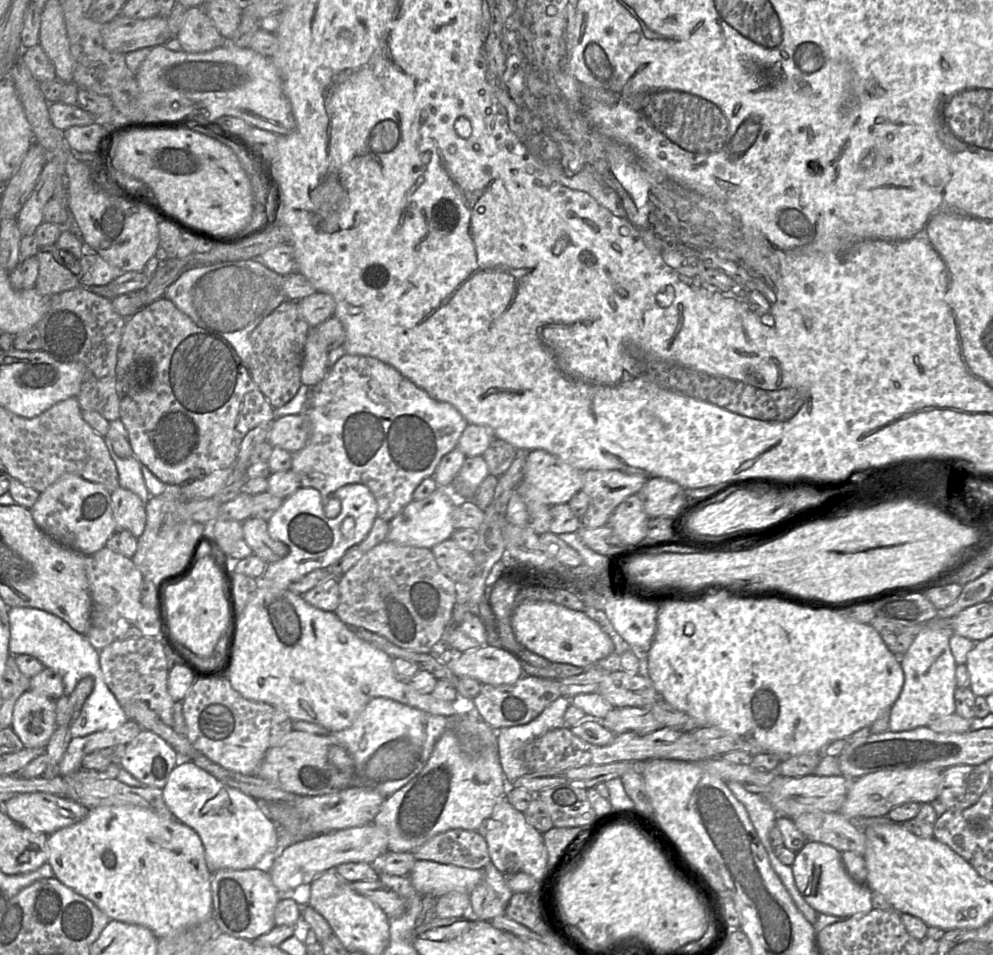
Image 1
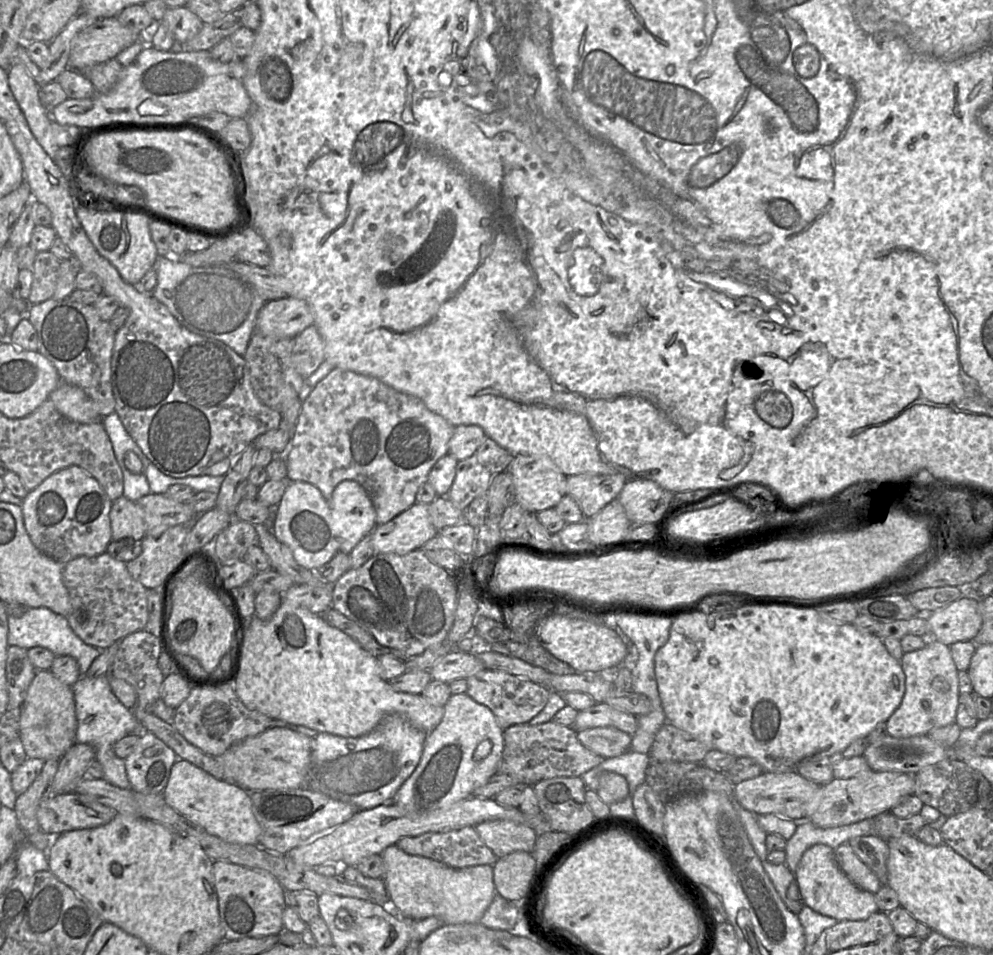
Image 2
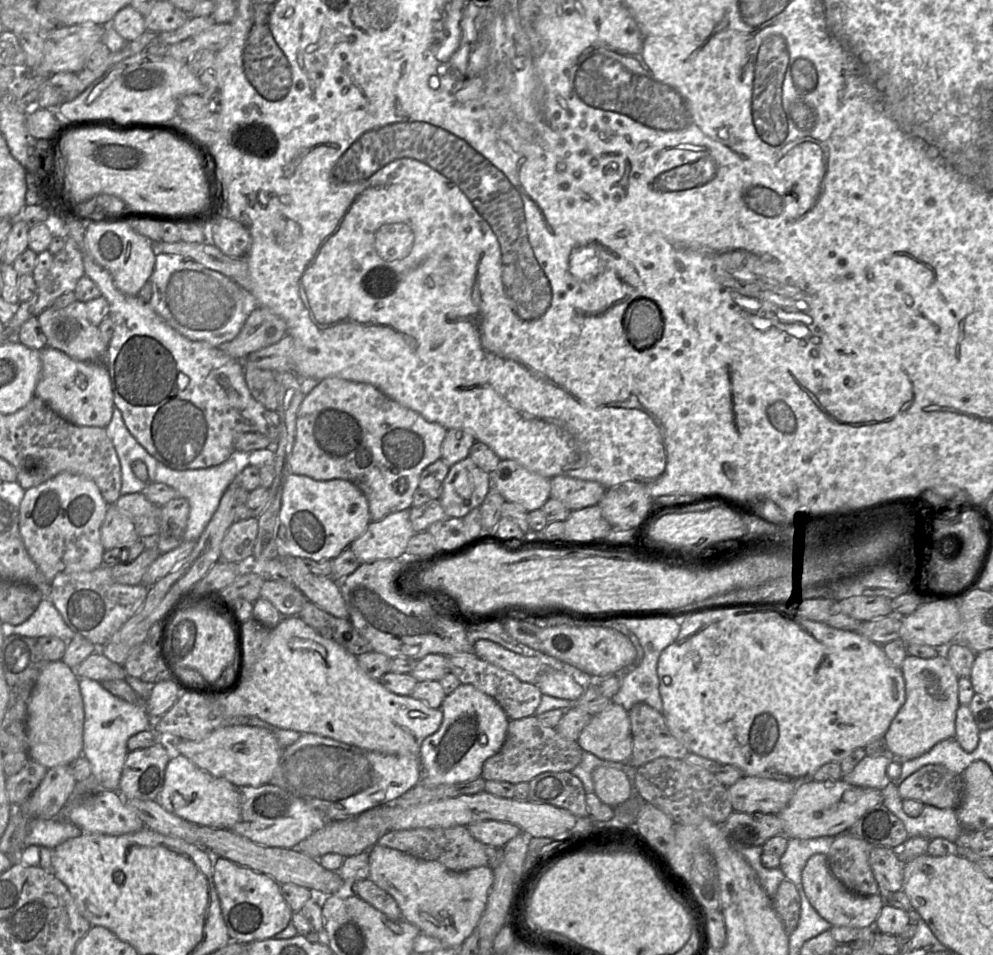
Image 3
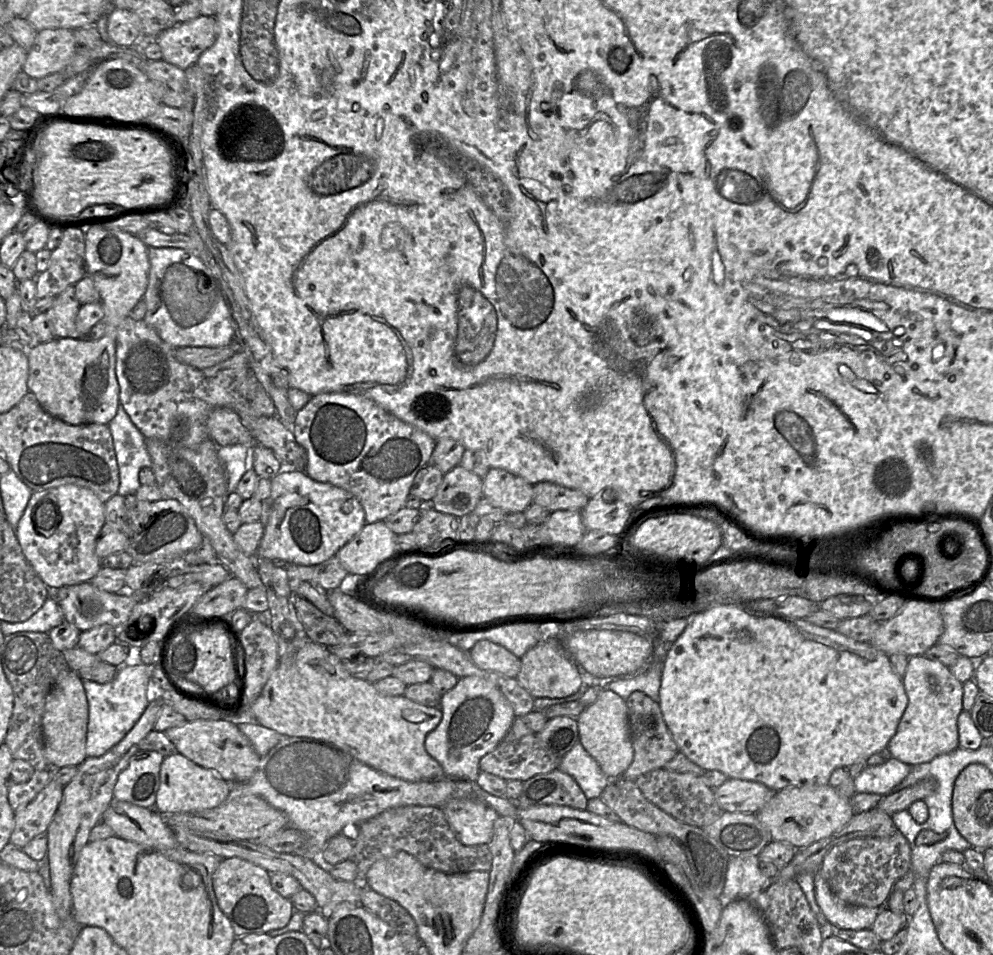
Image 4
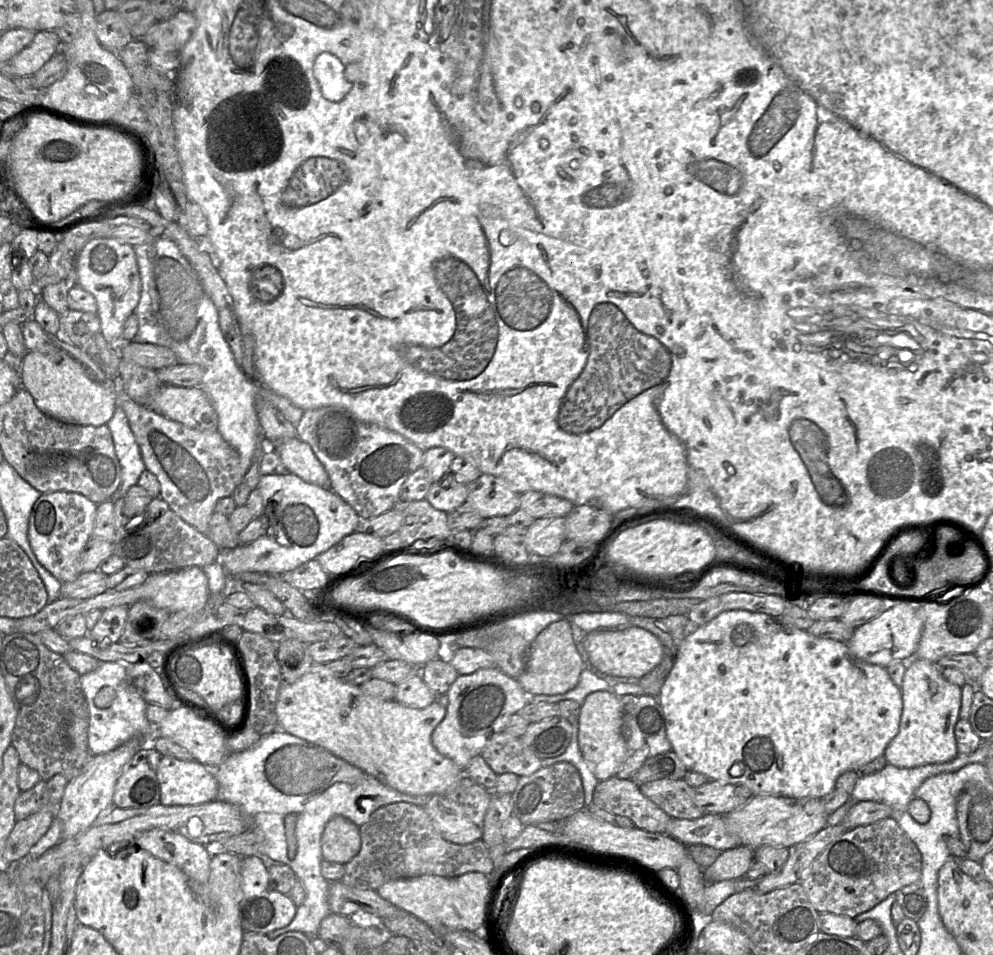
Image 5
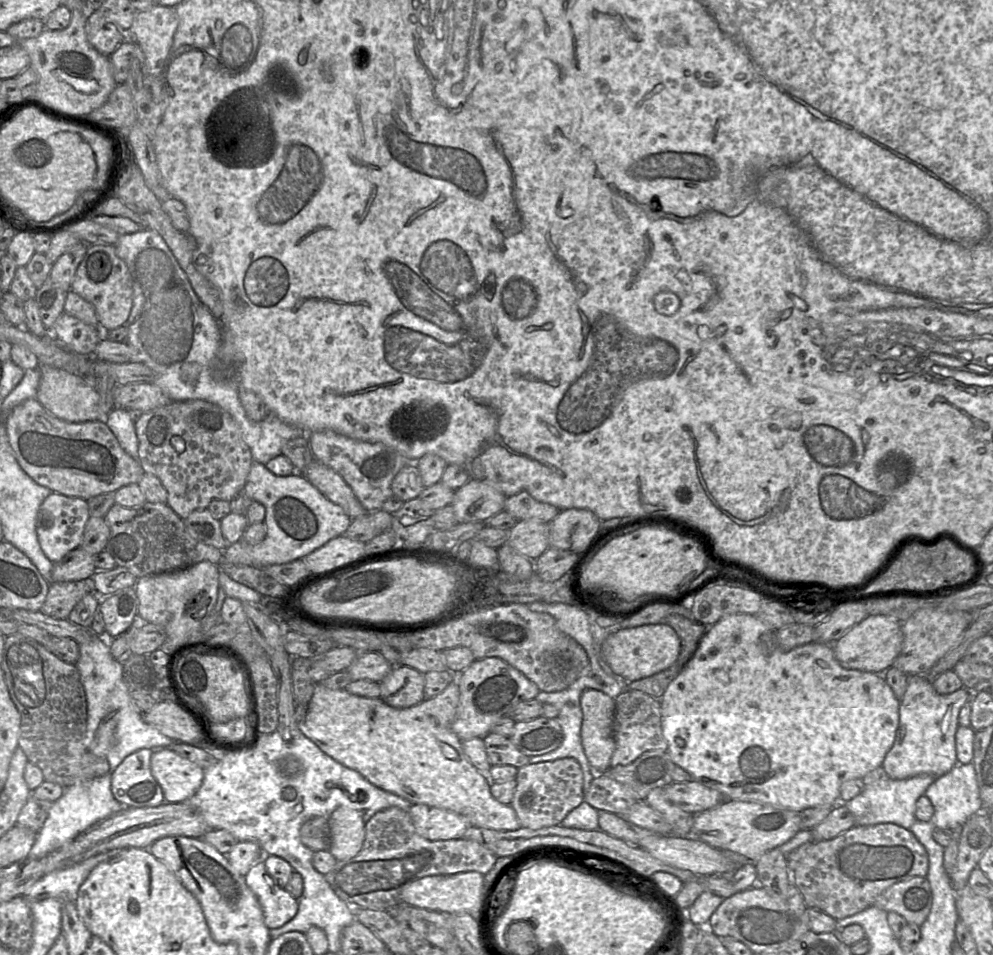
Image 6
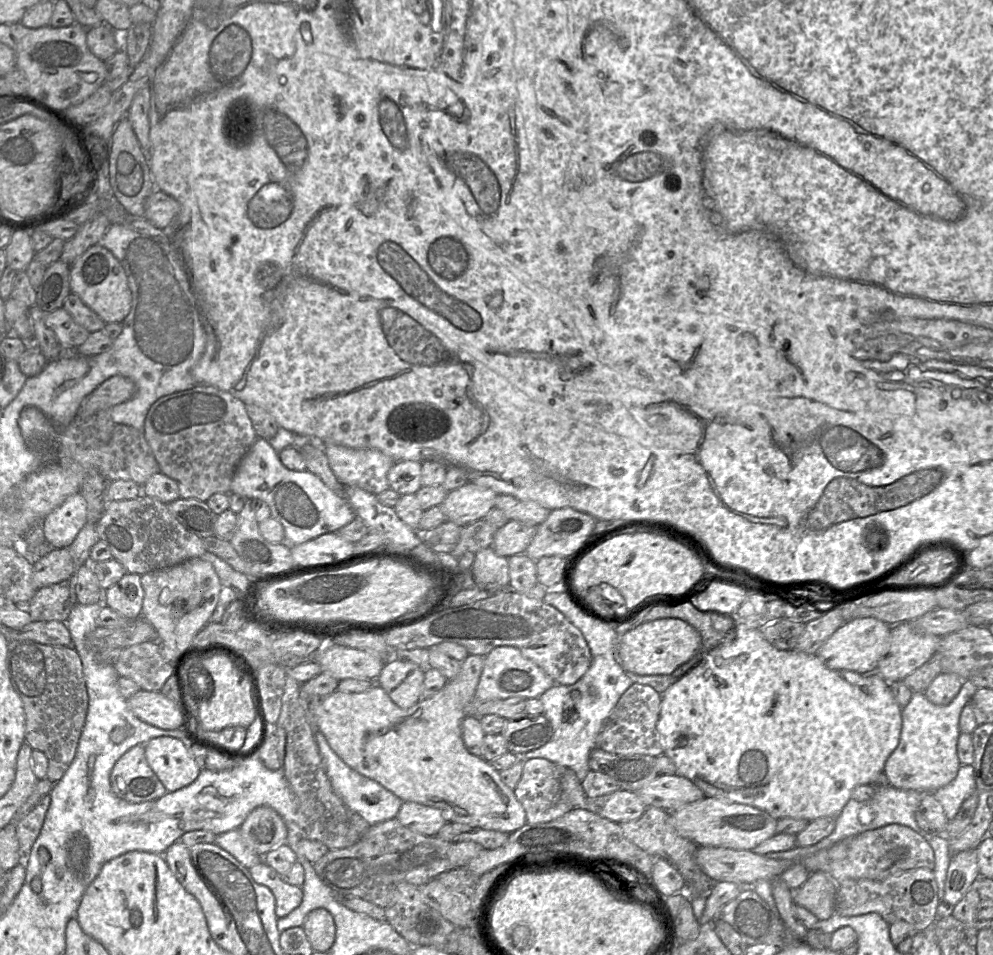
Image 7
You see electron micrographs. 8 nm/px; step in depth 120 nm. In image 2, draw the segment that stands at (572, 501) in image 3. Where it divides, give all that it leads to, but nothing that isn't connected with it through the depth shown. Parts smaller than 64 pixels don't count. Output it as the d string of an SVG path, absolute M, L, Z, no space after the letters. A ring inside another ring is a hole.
M622 474L571 475L566 479L566 495L577 502L584 518L591 518L618 497L627 481Z

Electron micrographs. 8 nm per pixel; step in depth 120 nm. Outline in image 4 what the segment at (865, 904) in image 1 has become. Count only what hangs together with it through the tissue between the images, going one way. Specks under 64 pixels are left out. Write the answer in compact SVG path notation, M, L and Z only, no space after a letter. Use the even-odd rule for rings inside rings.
M813 875L815 899L828 924L847 930L871 929L881 907L853 906L838 900L823 877Z

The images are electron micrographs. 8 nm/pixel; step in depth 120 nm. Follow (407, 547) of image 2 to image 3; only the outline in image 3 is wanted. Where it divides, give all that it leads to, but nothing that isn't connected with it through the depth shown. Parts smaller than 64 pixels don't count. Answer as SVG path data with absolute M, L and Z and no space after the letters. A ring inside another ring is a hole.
M409 510L371 521L366 531L349 546L361 564L406 557L406 548L414 535Z

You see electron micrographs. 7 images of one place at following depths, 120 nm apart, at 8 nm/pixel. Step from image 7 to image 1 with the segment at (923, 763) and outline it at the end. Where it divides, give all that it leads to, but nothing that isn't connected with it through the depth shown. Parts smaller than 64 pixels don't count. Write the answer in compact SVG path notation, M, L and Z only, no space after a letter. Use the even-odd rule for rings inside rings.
M923 628L908 651L899 656L905 680L901 693L891 707L889 730L900 732L929 726L935 720L955 713L956 667L950 648L952 634L947 630Z

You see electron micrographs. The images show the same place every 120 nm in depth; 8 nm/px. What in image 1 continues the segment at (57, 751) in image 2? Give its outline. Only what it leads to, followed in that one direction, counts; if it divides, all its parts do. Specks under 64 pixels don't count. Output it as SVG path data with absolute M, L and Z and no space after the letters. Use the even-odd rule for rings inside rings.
M29 689L15 703L11 727L24 747L44 748L58 727L56 701Z

